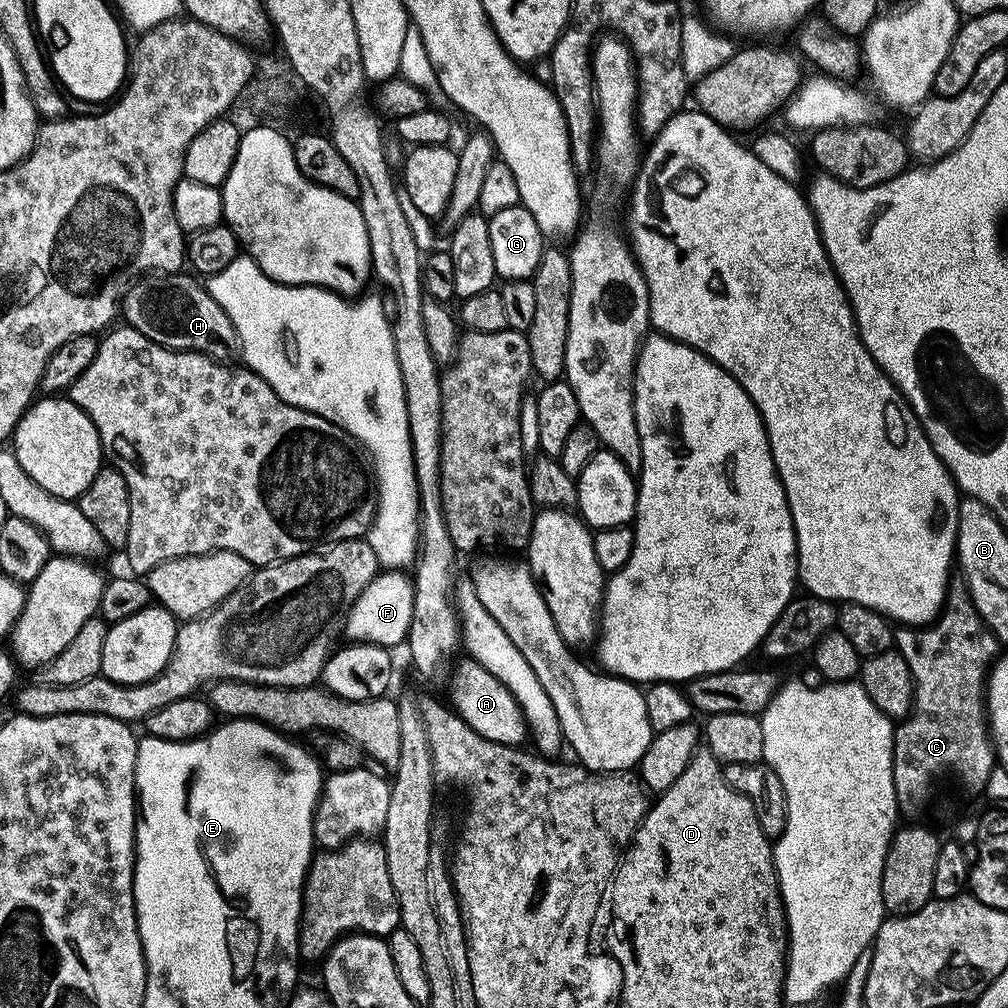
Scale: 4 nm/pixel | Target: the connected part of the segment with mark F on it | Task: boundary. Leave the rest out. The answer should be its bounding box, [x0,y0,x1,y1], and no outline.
[344,570,416,650]

